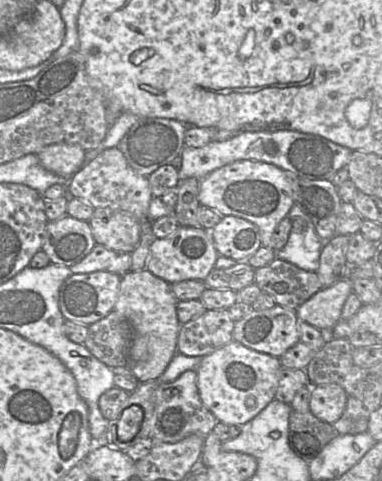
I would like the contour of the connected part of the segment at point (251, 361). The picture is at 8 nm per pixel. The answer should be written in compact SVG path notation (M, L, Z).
M231 341L201 358L196 368L200 398L217 422L244 425L275 399L281 369L279 358Z

